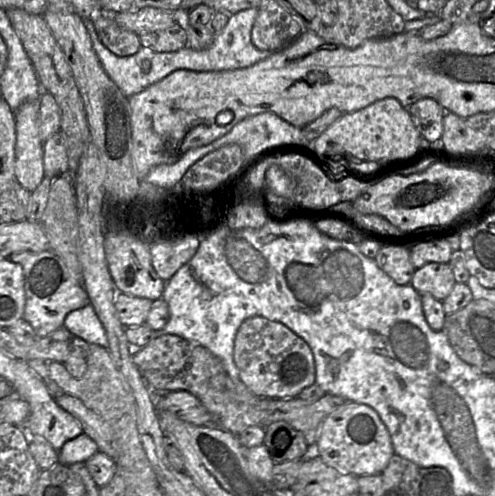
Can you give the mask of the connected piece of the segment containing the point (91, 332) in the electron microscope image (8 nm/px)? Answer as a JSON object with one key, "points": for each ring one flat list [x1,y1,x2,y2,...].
{"points":[[91,303,68,313,63,326,89,344,108,347,106,330]]}

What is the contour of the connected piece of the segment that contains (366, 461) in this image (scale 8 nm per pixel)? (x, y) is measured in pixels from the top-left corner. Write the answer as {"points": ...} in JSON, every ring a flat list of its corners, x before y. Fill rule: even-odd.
{"points":[[346,402,324,419,314,445,326,465,355,476,380,474,395,455,390,433,378,413,355,402]]}

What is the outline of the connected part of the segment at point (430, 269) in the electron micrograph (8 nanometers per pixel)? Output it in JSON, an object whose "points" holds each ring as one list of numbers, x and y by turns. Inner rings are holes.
{"points":[[428,263,416,269,410,285,418,293,428,293,443,301,452,291,456,281,448,263]]}

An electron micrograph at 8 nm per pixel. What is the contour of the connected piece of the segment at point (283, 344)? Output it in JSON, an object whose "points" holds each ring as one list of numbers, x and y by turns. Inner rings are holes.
{"points":[[262,316,249,317,242,322,234,340,233,359,240,381,259,398,295,398,304,388,315,383,315,361,307,342,284,324]]}

